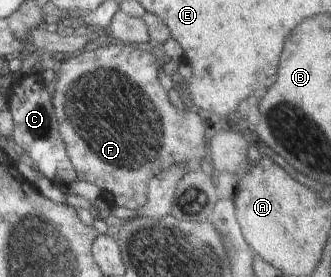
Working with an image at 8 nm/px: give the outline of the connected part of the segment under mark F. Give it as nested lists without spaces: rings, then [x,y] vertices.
[[[114,42],[113,45],[98,48],[97,51],[93,53],[93,57],[91,57],[91,53],[85,53],[85,57],[83,57],[79,52],[76,52],[76,54],[73,54],[73,57],[63,61],[61,69],[59,69],[59,73],[52,83],[52,85],[55,85],[55,91],[51,91],[52,103],[55,109],[55,115],[57,115],[57,121],[59,121],[60,136],[65,144],[67,153],[69,153],[69,161],[71,161],[71,165],[74,167],[77,177],[83,179],[83,181],[91,181],[91,183],[97,185],[103,193],[107,191],[109,197],[115,197],[113,203],[115,203],[116,206],[125,207],[125,209],[139,210],[140,207],[143,207],[143,205],[147,203],[148,182],[151,178],[155,177],[155,175],[159,175],[163,169],[169,169],[171,165],[181,163],[181,165],[185,165],[185,167],[192,165],[190,168],[191,171],[193,169],[203,168],[205,165],[202,164],[202,162],[206,162],[204,158],[206,158],[208,150],[204,133],[207,119],[203,114],[177,109],[177,107],[169,101],[168,92],[157,78],[157,70],[159,67],[157,59],[155,59],[155,56],[149,51],[149,47],[132,46],[127,43]]]

